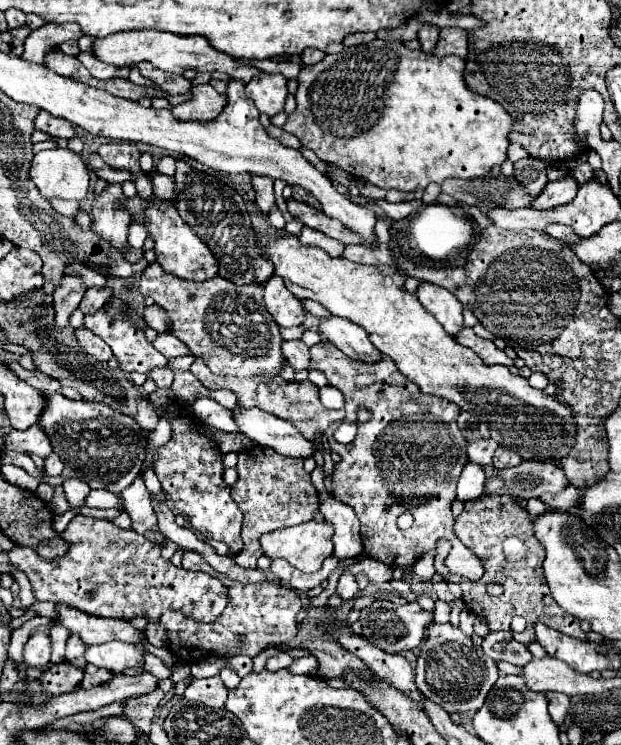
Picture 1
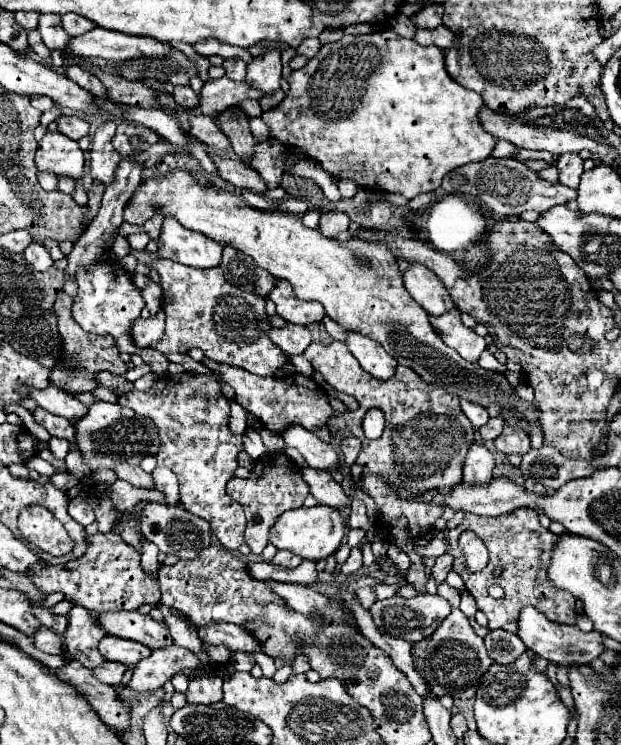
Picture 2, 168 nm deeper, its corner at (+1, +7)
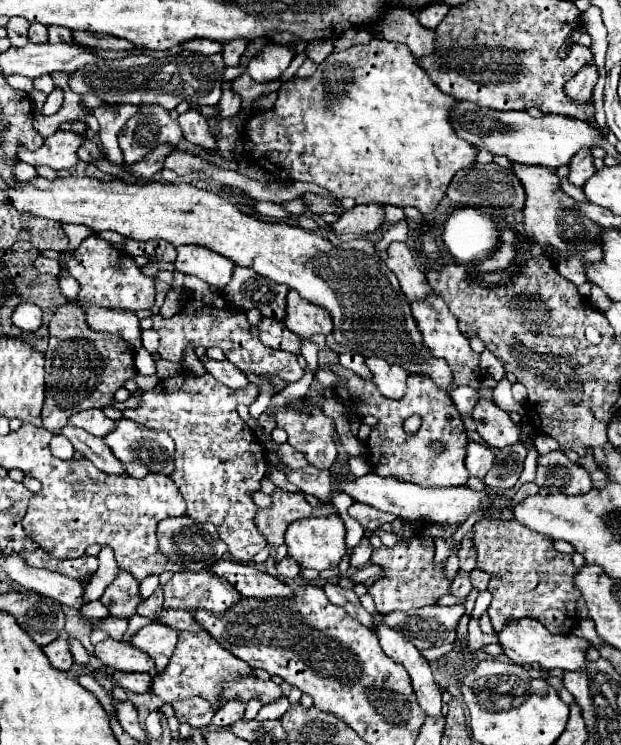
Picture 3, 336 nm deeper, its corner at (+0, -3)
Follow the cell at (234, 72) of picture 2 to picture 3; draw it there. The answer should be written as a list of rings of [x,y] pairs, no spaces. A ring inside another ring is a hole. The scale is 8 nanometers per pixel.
[[[233,39],[231,43],[223,43],[223,59],[225,59],[227,67],[239,65],[239,57],[243,55],[247,43],[249,43],[247,39]]]

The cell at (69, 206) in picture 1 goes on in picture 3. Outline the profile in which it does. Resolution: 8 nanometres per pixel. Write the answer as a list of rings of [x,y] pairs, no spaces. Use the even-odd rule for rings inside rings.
[[[15,161],[13,163],[13,175],[19,181],[31,181],[35,177],[35,167],[33,165],[27,165],[23,161]]]

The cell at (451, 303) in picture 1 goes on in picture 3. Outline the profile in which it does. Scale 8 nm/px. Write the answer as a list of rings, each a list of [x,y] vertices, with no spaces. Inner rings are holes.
[[[391,243],[387,247],[387,261],[385,263],[397,275],[401,289],[409,301],[425,299],[427,295],[433,293],[425,275],[415,265],[413,255],[405,243]]]

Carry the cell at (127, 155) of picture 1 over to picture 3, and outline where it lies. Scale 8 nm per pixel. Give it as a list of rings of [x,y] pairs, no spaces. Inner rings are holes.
[[[143,103],[143,105],[139,105],[139,113],[133,115],[123,125],[123,131],[119,133],[119,147],[123,151],[125,165],[133,165],[133,163],[139,163],[159,143],[175,143],[177,145],[181,139],[183,139],[181,127],[179,127],[179,123],[175,119],[169,117],[169,111],[165,107]]]

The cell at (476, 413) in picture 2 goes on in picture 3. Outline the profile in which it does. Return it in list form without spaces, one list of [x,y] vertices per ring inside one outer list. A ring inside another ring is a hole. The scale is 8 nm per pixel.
[[[457,387],[457,389],[453,389],[449,395],[451,395],[455,407],[457,407],[463,415],[469,415],[469,413],[473,411],[475,403],[479,401],[479,393],[477,393],[475,389],[471,389],[471,387]]]

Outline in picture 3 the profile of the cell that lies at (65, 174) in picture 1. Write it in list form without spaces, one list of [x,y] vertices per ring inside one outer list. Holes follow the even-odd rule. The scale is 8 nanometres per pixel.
[[[55,131],[51,137],[45,139],[45,145],[39,151],[27,151],[21,147],[17,157],[29,165],[47,165],[55,171],[65,171],[75,167],[77,149],[83,143],[83,137],[75,131]]]

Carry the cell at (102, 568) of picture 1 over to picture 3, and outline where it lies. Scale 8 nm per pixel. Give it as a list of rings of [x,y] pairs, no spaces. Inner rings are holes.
[[[119,571],[115,581],[105,589],[101,601],[109,607],[109,613],[113,617],[131,617],[135,615],[137,605],[141,603],[139,599],[139,583],[127,575],[127,571]]]

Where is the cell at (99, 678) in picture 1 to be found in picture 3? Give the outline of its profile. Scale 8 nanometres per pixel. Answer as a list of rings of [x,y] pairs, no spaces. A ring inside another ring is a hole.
[[[115,671],[113,677],[123,689],[127,689],[131,693],[149,693],[151,691],[151,673],[123,673],[123,671]]]

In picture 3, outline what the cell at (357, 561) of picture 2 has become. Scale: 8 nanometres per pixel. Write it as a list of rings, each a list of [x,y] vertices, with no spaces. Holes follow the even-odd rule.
[[[363,537],[363,539],[361,539],[361,543],[353,549],[353,555],[351,555],[351,567],[359,569],[359,567],[367,565],[367,563],[369,563],[371,553],[373,553],[373,547],[371,547],[369,539],[367,539],[367,537]]]

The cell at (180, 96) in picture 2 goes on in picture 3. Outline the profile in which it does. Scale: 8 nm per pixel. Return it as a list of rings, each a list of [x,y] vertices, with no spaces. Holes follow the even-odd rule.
[[[189,109],[183,115],[179,115],[179,125],[181,125],[183,137],[189,143],[199,145],[201,149],[207,149],[207,151],[215,151],[217,149],[217,143],[215,143],[213,135],[209,133],[207,119],[199,111]]]

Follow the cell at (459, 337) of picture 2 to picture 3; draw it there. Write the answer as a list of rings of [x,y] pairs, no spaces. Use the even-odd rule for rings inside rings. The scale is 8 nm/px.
[[[429,295],[427,299],[413,301],[411,303],[411,313],[413,313],[417,329],[423,337],[423,341],[421,341],[423,347],[427,347],[433,357],[445,359],[449,363],[449,367],[453,371],[453,387],[469,385],[473,379],[479,379],[479,375],[481,375],[479,355],[469,347],[469,339],[457,329],[455,315],[451,315],[449,307],[445,305],[445,301],[439,295]]]

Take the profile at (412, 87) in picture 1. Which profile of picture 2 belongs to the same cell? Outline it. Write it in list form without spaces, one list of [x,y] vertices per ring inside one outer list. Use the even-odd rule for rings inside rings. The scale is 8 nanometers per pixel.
[[[392,29],[370,35],[344,35],[336,43],[322,45],[316,57],[302,69],[292,71],[288,95],[280,105],[262,113],[262,121],[270,127],[274,139],[300,147],[330,175],[412,199],[438,189],[442,177],[452,169],[490,157],[496,145],[496,137],[480,121],[482,97],[464,89],[446,73],[444,57],[446,51],[422,47]]]

